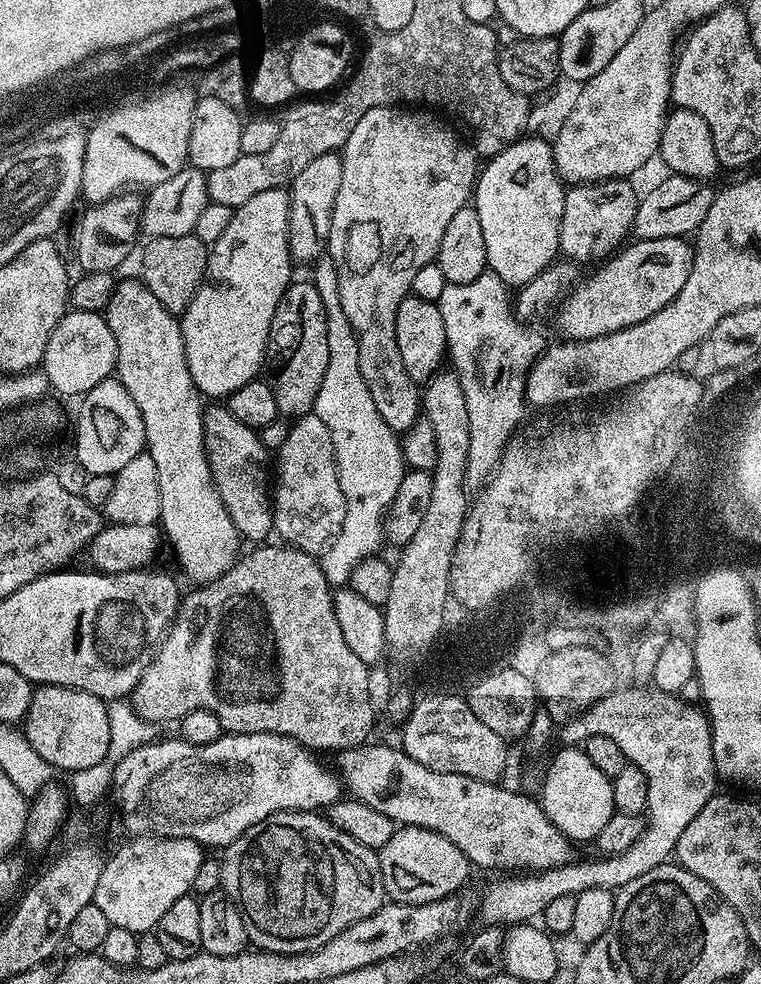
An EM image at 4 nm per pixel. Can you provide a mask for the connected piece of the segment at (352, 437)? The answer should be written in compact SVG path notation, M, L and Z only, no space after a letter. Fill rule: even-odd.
M320 258L312 269L310 282L318 290L322 306L326 306L326 338L330 346L330 362L318 390L314 412L330 430L336 451L338 482L345 495L345 521L323 549L318 563L329 585L344 586L351 581L352 572L360 561L381 551L380 543L383 545L386 540L384 518L394 502L394 494L398 494L406 465L397 433L382 422L382 414L378 414L378 406L374 406L374 398L370 398L370 389L366 387L366 378L362 378L362 370L358 370L356 331L350 326L338 298L336 267L331 260Z

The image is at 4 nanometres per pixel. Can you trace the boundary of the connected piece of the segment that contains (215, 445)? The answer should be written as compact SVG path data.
M226 406L209 407L204 413L204 449L208 455L208 465L212 471L212 481L234 522L245 541L264 542L268 535L272 536L273 516L270 507L270 453L267 446L261 442L257 429L246 426L230 414Z

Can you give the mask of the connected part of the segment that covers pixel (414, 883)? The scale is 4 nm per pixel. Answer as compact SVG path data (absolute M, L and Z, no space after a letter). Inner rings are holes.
M397 827L394 838L378 850L378 867L384 883L384 894L397 904L429 904L445 900L459 893L459 888L468 880L468 859L450 842L429 828Z

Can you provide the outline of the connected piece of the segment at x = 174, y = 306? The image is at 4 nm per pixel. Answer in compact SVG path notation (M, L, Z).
M194 234L178 238L151 237L144 248L144 257L140 260L142 283L173 314L183 314L190 306L194 294L204 281L204 271L208 265L209 245L204 244Z

